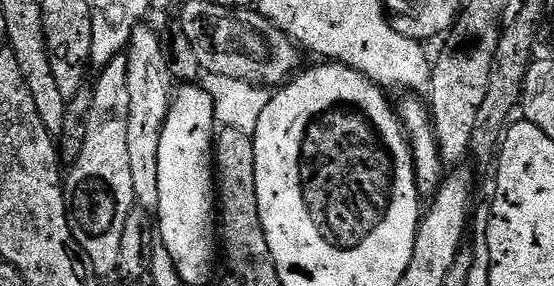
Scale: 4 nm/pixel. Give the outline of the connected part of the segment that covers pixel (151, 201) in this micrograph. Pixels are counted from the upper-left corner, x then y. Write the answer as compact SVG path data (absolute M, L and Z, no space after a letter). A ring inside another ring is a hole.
M141 26L132 31L126 49L128 73L126 86L130 90L130 118L126 122L126 143L130 153L130 174L134 177L134 194L137 205L149 210L158 202L158 142L162 142L162 126L174 95L174 79L162 54L160 32Z

